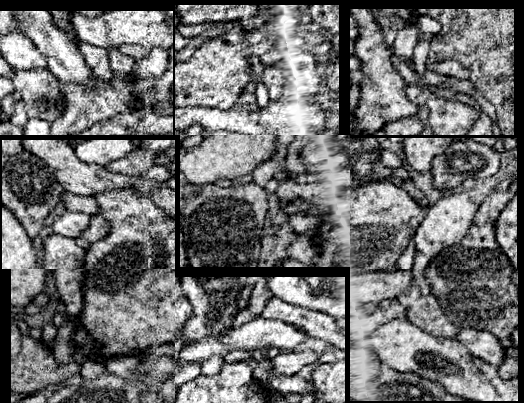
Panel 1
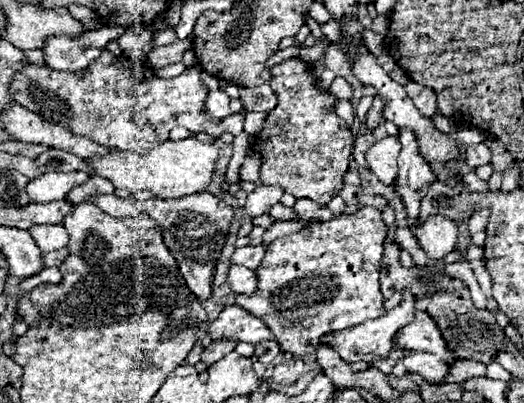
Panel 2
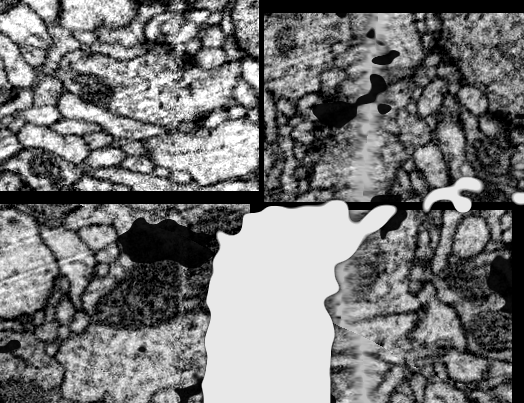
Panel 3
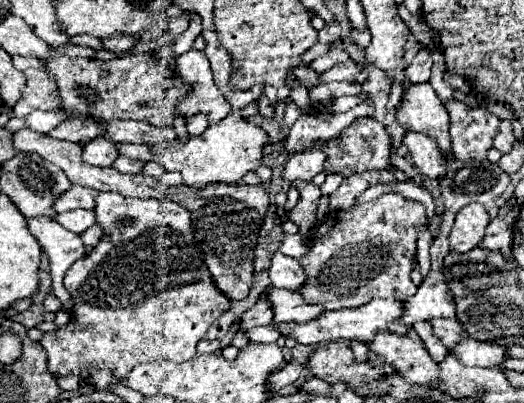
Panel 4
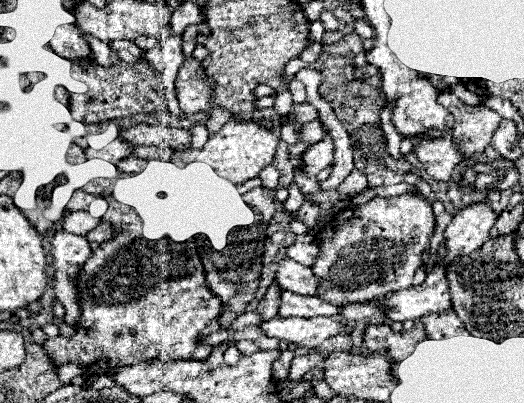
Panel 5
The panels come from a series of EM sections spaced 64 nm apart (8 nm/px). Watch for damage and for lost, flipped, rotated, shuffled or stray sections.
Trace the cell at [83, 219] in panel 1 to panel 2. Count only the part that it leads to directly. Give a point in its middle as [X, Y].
[49, 239]

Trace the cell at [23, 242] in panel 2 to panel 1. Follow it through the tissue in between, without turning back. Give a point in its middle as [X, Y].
[64, 258]

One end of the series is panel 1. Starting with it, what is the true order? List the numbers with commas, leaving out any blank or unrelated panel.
1, 5, 4, 3, 2

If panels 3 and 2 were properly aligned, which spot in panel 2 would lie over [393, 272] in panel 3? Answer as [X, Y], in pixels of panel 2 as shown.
[367, 277]

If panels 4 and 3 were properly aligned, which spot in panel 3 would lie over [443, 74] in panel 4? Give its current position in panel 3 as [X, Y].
[464, 92]

